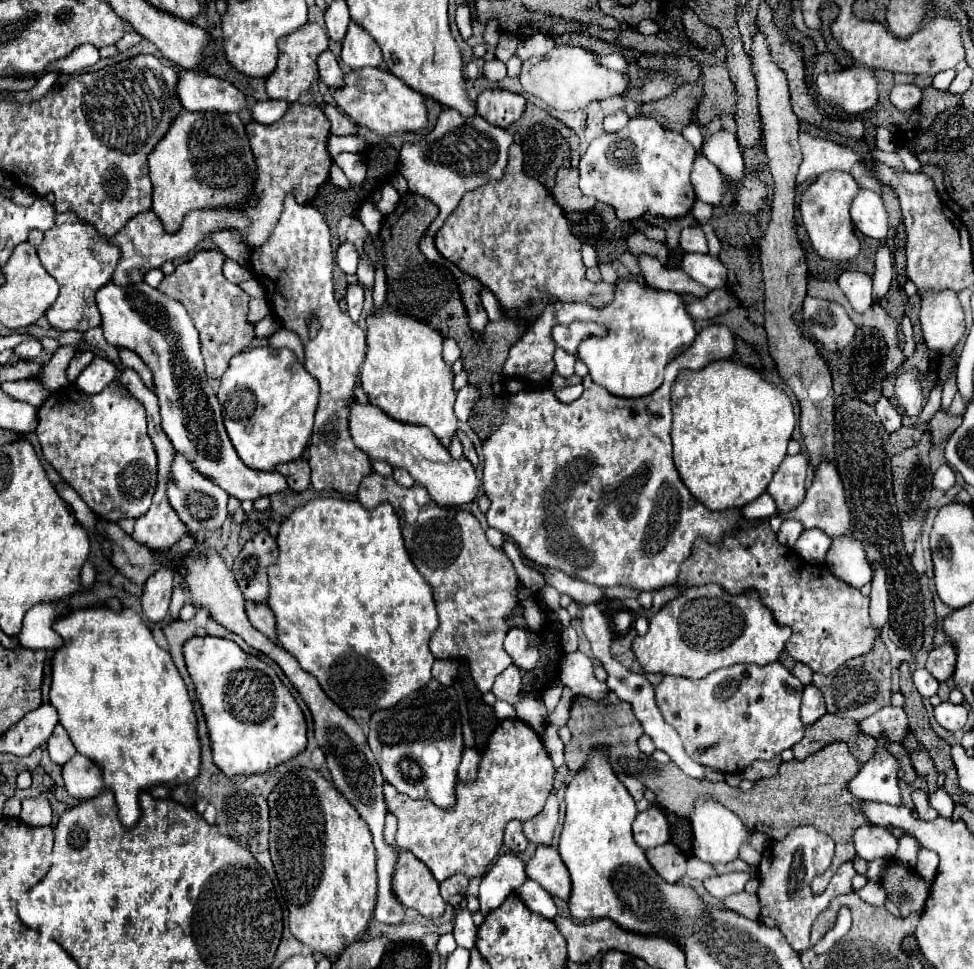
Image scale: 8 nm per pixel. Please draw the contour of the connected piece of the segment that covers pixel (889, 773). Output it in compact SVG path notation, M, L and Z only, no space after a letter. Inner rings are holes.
M886 738L876 740L878 746L874 750L872 762L864 770L860 770L850 782L848 792L862 800L878 800L888 804L902 804L900 788L898 788L898 766L896 758L884 750L888 744Z

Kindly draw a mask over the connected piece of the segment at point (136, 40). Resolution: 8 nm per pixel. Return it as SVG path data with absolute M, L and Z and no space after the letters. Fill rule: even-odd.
M128 32L128 34L116 44L116 48L118 48L118 52L124 52L124 50L128 50L128 48L140 44L140 42L142 42L142 36L140 36L138 32Z

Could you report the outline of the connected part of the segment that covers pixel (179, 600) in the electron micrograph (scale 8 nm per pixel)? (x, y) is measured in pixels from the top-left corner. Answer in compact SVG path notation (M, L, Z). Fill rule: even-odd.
M174 586L174 594L172 594L172 602L170 602L170 614L174 616L174 620L178 618L178 612L184 604L186 604L186 594L184 594L182 586Z

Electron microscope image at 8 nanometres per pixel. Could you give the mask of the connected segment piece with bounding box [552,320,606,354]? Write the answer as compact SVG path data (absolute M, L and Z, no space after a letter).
M574 320L572 324L558 324L552 330L552 338L556 342L556 346L568 350L570 354L576 354L578 344L588 338L588 336L604 336L606 330L604 326L600 326L598 322L582 322L582 320Z

